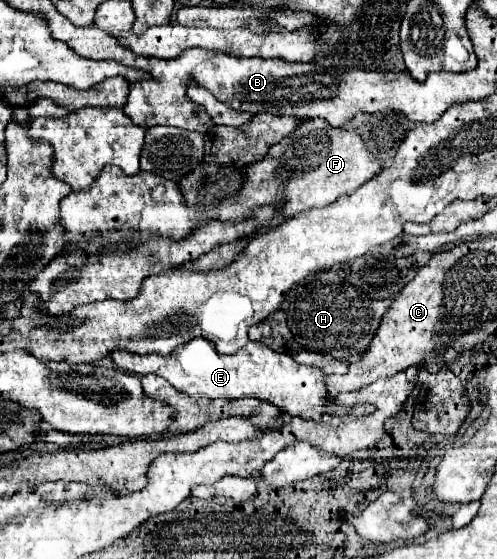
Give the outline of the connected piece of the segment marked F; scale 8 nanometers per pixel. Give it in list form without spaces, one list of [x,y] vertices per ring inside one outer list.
[[[312,119],[302,123],[290,137],[270,147],[262,161],[248,165],[248,183],[240,191],[240,197],[234,203],[220,203],[212,215],[224,221],[240,221],[252,215],[252,207],[256,205],[270,205],[286,199],[282,215],[290,217],[310,207],[324,207],[332,203],[340,195],[358,189],[362,183],[380,173],[380,169],[382,163],[370,155],[356,131],[336,129],[324,119]]]

